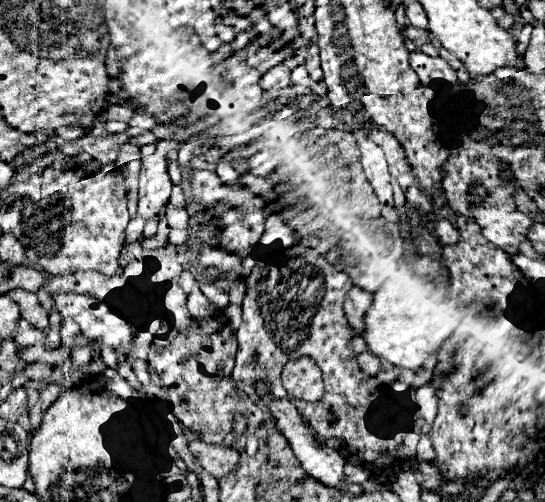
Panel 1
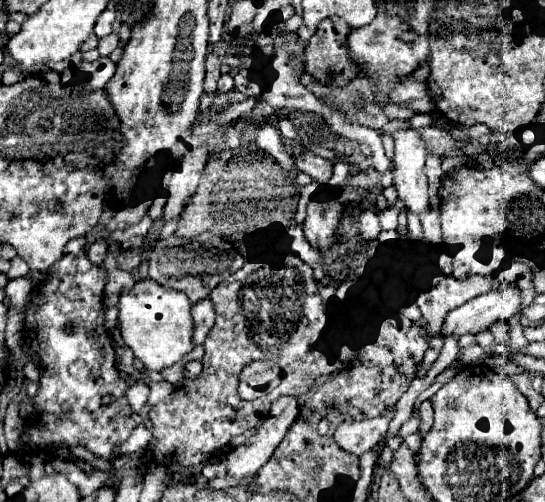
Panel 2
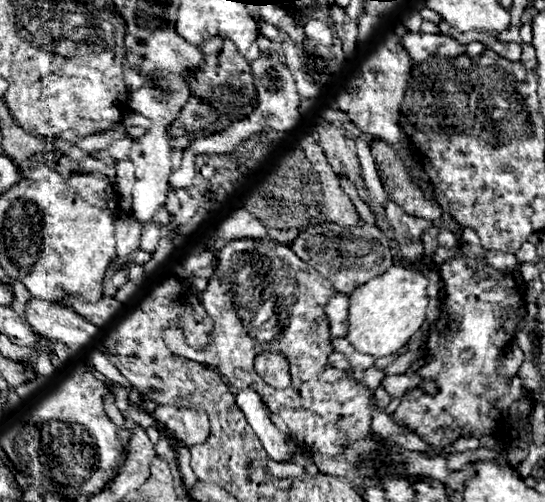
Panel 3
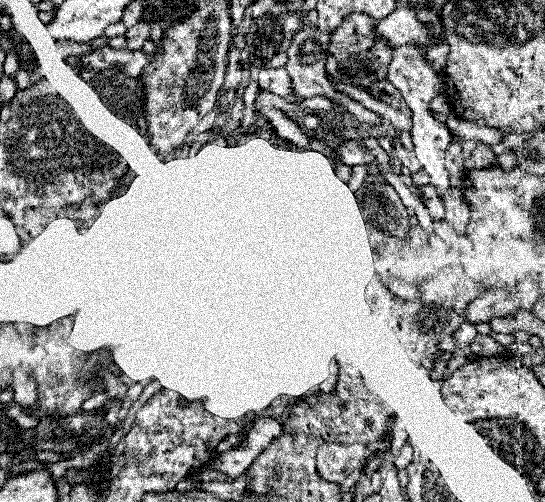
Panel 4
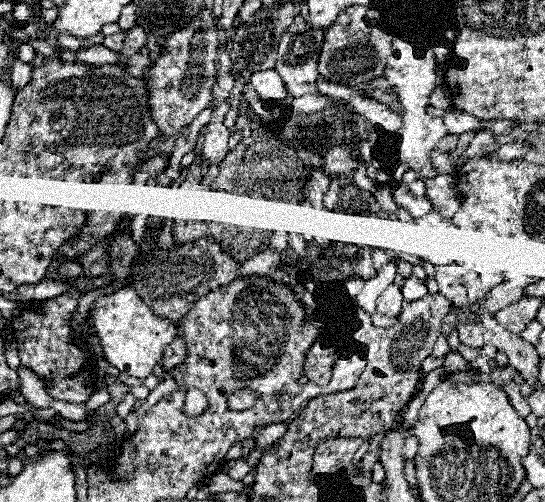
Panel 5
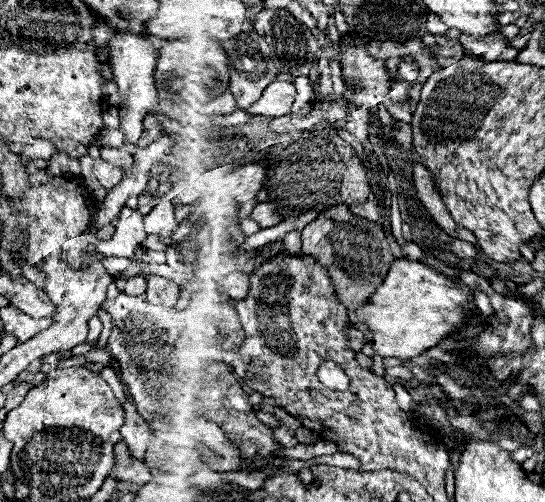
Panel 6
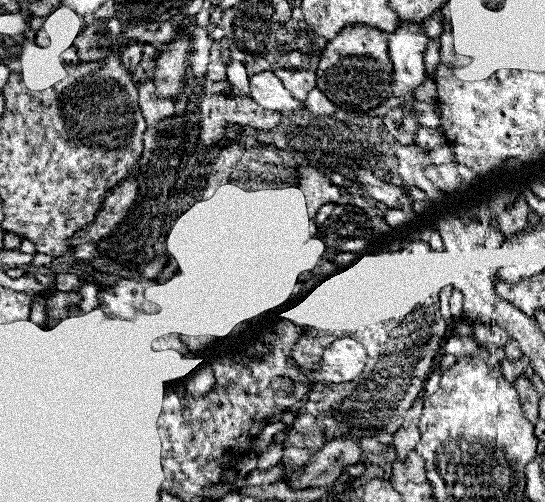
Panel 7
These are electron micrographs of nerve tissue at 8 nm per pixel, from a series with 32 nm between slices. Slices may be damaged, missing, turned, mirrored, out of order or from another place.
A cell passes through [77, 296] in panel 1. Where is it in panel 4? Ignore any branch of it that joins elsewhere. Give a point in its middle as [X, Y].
[502, 305]

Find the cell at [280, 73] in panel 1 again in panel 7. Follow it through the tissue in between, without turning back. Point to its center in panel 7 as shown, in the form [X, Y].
[265, 90]

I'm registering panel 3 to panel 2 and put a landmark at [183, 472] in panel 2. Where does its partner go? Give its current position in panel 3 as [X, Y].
[332, 460]

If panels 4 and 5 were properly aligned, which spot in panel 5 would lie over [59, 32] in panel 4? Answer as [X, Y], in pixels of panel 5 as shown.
[60, 29]

